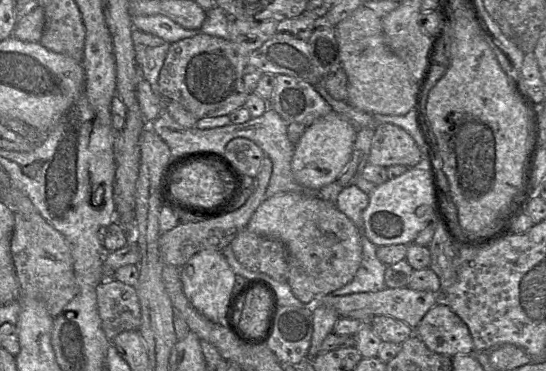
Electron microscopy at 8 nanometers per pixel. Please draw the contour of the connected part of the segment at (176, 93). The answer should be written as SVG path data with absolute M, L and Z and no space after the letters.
M203 33L170 44L158 79L161 98L179 103L196 119L230 115L250 96L243 81L250 53L229 39Z

